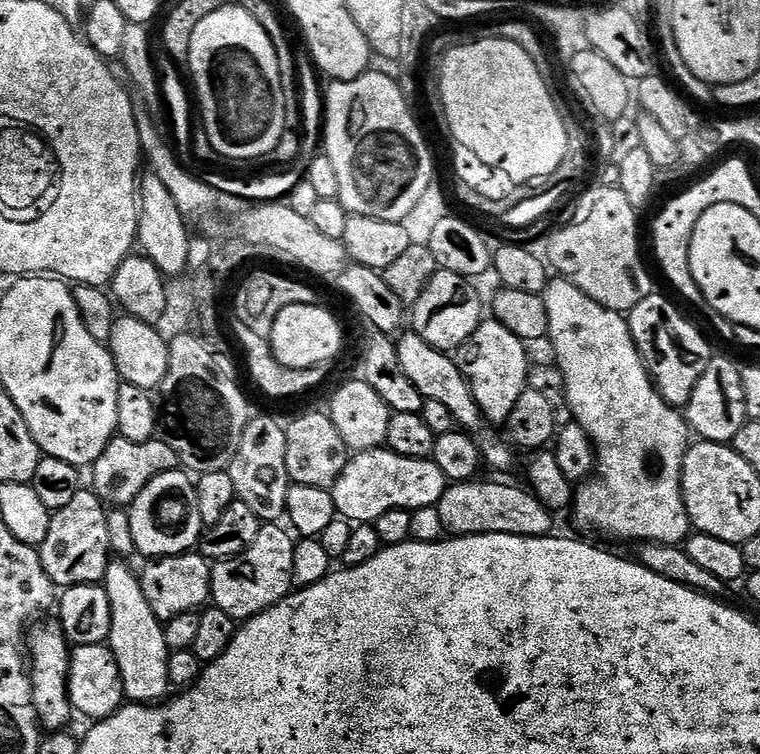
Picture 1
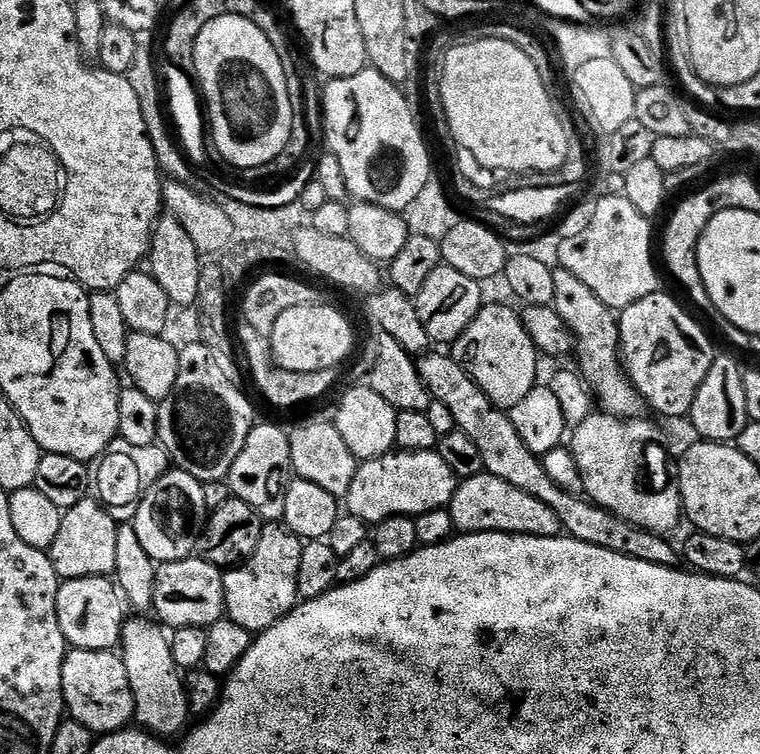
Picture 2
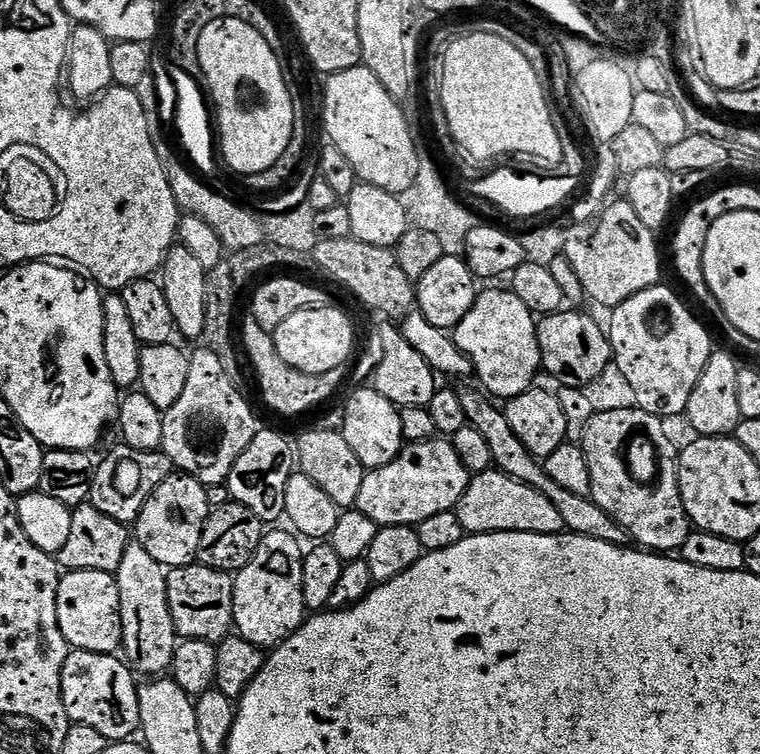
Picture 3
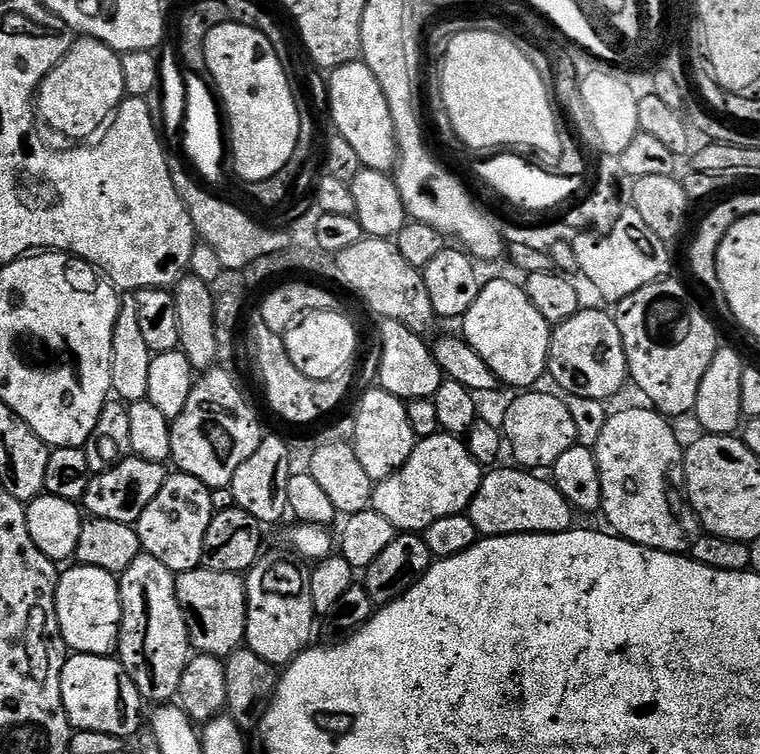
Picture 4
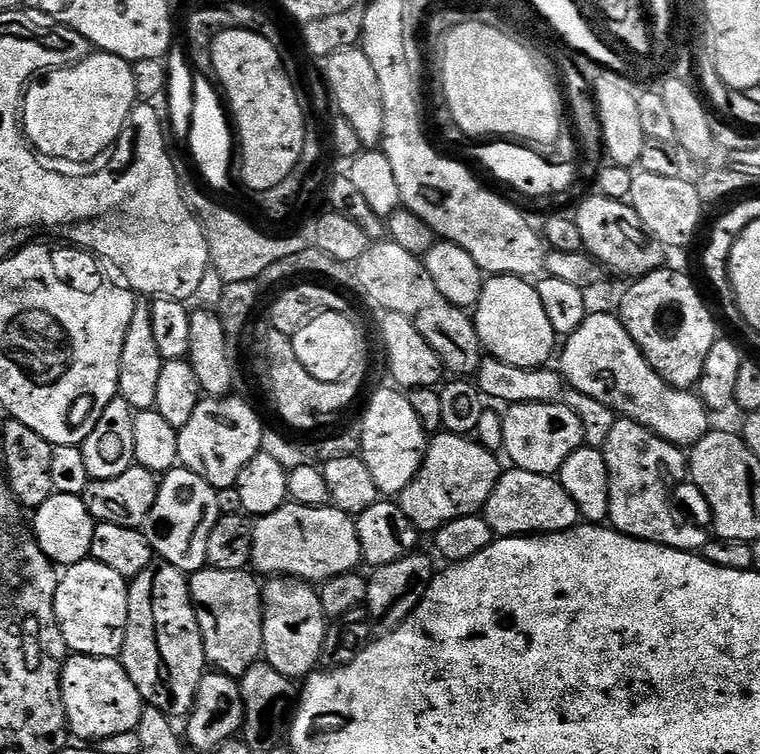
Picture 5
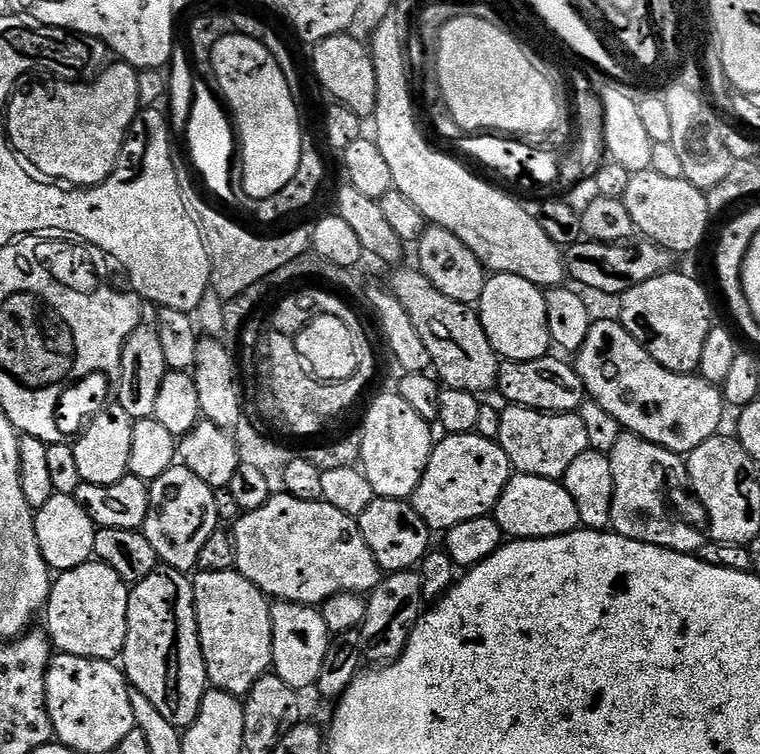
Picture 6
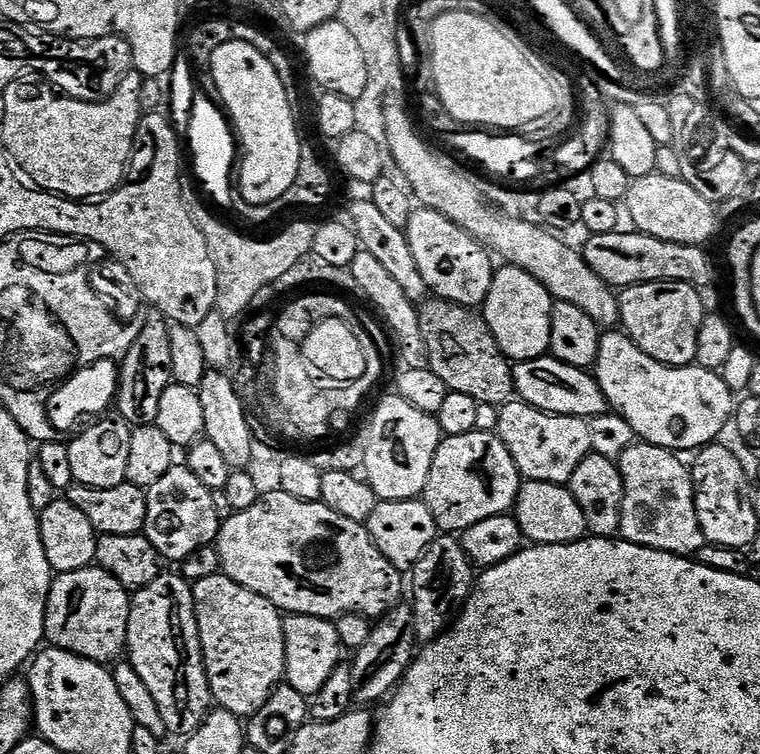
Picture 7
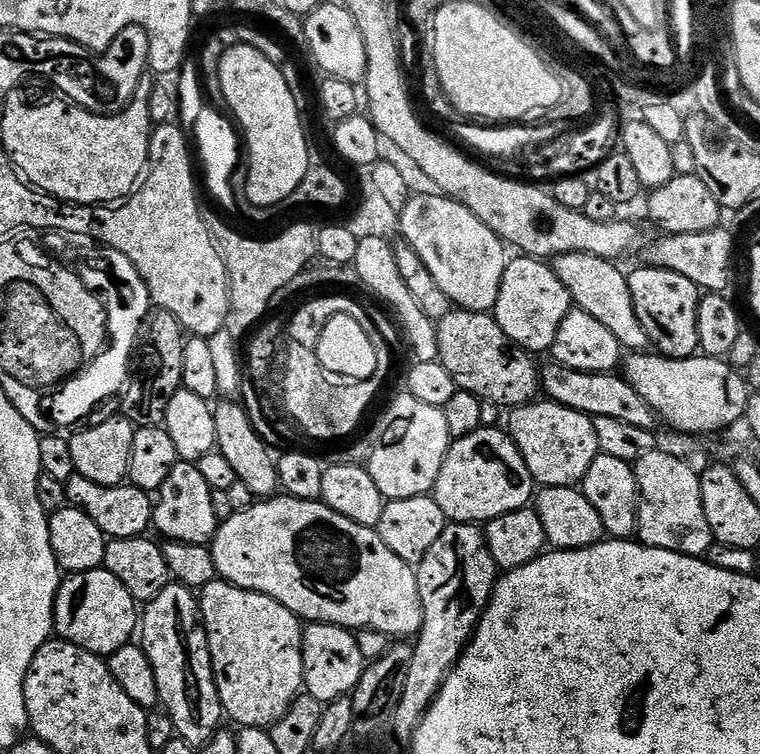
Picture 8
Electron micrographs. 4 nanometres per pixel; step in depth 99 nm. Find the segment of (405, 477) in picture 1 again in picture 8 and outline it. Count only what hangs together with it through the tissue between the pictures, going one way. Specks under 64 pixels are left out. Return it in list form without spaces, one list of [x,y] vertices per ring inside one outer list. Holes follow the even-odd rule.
[[[482,426],[469,436],[451,441],[436,479],[434,499],[438,506],[442,506],[449,521],[480,526],[502,514],[529,507],[534,500],[534,481],[518,446],[507,431]]]

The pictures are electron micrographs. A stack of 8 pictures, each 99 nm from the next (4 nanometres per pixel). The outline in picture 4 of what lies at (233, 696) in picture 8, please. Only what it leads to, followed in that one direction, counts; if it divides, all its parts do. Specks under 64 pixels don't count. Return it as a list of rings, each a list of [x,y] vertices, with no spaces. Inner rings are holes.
[[[203,566],[176,576],[176,593],[186,618],[188,638],[197,653],[226,658],[245,643],[245,577],[235,572],[215,572]]]

